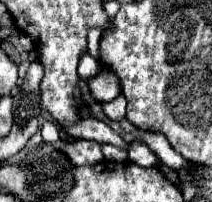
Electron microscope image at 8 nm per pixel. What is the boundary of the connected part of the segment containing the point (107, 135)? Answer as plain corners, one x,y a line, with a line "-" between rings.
93,117
79,119
71,125
65,125
63,129
67,131
67,135
71,135
75,139
91,139
91,141
99,141
99,143
111,143
111,145
117,145
125,151
128,151
130,147
129,143
119,133
115,133
103,121
93,119

